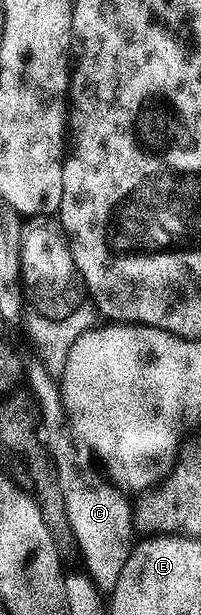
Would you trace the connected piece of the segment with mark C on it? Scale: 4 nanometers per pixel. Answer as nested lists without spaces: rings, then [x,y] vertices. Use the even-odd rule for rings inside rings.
[[[32,360],[26,363],[25,386],[39,408],[39,442],[55,463],[57,480],[63,489],[69,534],[75,537],[83,553],[83,560],[87,564],[85,570],[91,581],[100,591],[109,592],[117,584],[117,576],[121,576],[121,568],[125,568],[125,560],[129,560],[131,555],[132,503],[128,495],[100,469],[91,451],[72,434],[59,383],[43,367],[42,362]]]

